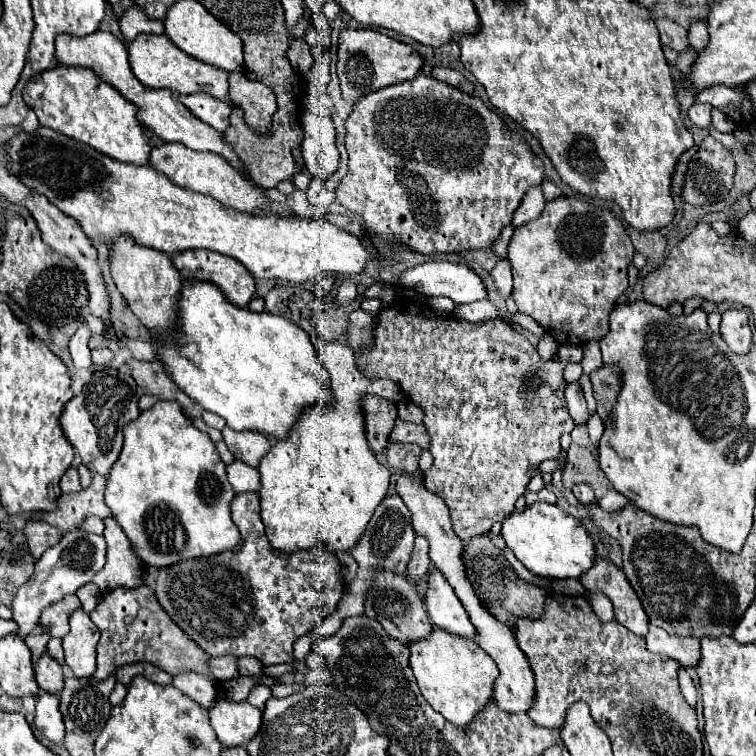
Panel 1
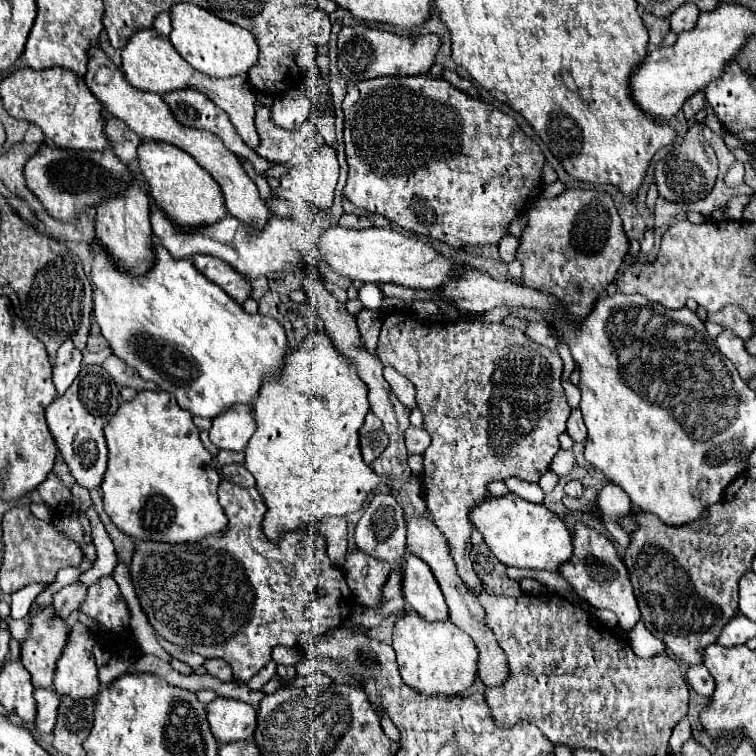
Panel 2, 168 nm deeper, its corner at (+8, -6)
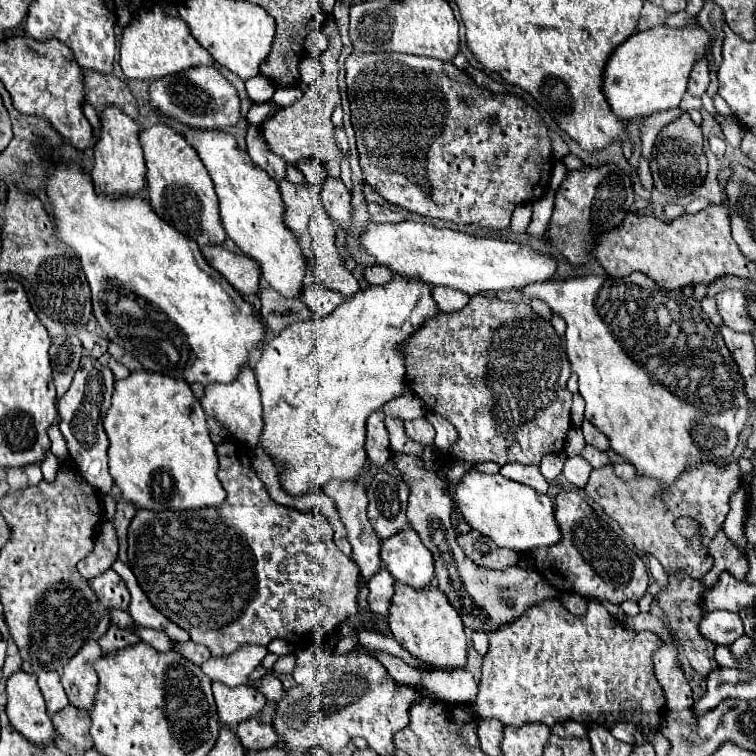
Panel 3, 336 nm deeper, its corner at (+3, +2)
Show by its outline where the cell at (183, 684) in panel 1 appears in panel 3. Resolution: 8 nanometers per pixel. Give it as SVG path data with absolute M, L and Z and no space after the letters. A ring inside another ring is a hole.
M245 645L235 651L235 655L211 657L200 668L212 681L225 683L227 687L239 687L249 683L249 673L261 665L267 655L263 645Z

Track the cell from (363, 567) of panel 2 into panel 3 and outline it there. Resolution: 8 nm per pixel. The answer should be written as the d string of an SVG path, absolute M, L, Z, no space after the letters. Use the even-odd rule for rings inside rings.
M329 481L323 487L325 495L329 495L335 501L335 507L339 511L341 521L347 527L347 539L353 547L353 561L359 565L359 571L365 579L371 579L379 569L381 569L381 557L379 557L379 537L373 531L369 519L367 519L367 495L365 487L359 481Z

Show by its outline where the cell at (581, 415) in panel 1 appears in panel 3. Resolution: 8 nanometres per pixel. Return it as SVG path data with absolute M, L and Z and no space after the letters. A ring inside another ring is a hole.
M583 421L583 433L585 433L585 441L589 443L589 445L595 445L597 449L601 449L601 451L607 451L609 449L609 439L601 433L601 431L597 431L589 421Z

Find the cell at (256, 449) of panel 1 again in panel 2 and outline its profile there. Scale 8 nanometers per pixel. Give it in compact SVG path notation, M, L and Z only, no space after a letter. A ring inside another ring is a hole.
M230 409L230 413L224 413L222 417L218 417L218 421L212 421L210 441L218 449L244 451L254 431L256 421L250 409Z

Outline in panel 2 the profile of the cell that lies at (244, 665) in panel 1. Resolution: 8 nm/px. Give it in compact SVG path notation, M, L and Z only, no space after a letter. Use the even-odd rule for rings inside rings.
M208 659L204 667L208 669L208 673L212 677L218 677L220 681L232 681L234 679L234 673L232 673L230 665L226 661L222 661L222 659Z

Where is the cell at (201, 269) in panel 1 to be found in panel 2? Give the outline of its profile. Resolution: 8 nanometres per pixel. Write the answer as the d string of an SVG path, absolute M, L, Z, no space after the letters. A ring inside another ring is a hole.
M192 255L192 263L204 277L222 287L238 305L242 305L250 297L250 283L226 261L210 255Z

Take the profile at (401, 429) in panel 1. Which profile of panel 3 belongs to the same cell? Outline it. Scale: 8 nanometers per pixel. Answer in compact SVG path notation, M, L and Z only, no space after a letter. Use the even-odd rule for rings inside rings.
M425 417L405 421L405 433L409 439L413 439L421 445L433 445L433 439L435 439L435 429Z

